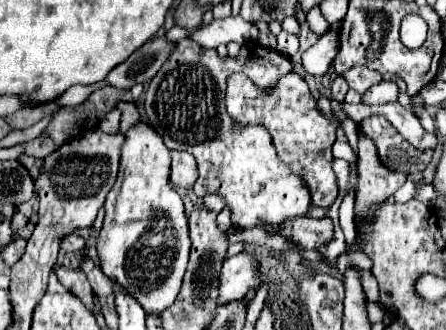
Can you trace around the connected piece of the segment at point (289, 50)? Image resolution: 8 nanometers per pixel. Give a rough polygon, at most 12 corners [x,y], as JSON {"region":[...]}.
{"region":[[282,30],[276,50],[291,58],[299,49],[296,35]]}

